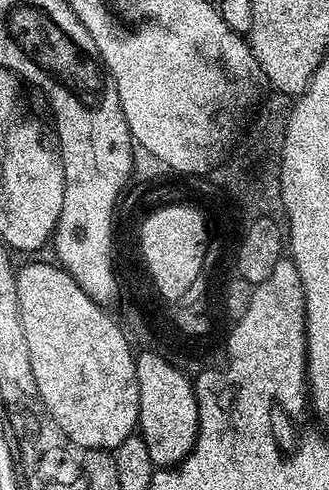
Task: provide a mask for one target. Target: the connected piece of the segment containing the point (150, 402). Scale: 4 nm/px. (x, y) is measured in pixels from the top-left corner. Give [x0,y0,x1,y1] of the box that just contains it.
[135,349,199,469]

